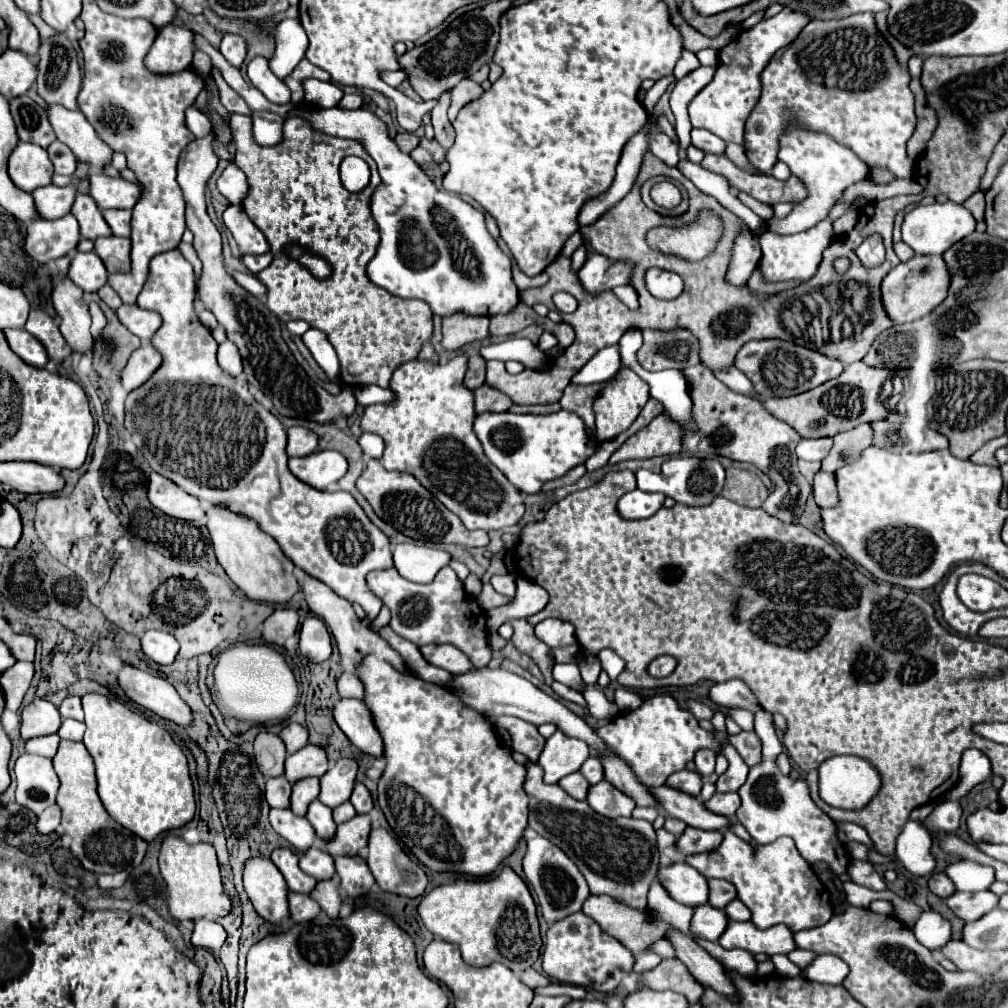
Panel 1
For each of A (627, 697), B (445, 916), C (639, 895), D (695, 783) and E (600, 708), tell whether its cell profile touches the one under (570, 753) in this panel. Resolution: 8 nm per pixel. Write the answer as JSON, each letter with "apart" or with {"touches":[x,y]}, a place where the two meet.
{"A":"apart","B":"apart","C":{"touches":[543,776]},"D":"apart","E":"apart"}

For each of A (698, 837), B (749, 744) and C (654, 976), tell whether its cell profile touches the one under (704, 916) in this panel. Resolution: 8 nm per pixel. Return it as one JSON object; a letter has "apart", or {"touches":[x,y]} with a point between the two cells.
{"A":"apart","B":"apart","C":"apart"}

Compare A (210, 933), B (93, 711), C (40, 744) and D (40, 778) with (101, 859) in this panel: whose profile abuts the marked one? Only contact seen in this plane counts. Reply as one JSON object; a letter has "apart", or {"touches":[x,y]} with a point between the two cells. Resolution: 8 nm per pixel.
{"A":"apart","B":{"touches":[101,800]},"C":{"touches":[57,749]},"D":{"touches":[58,779]}}

